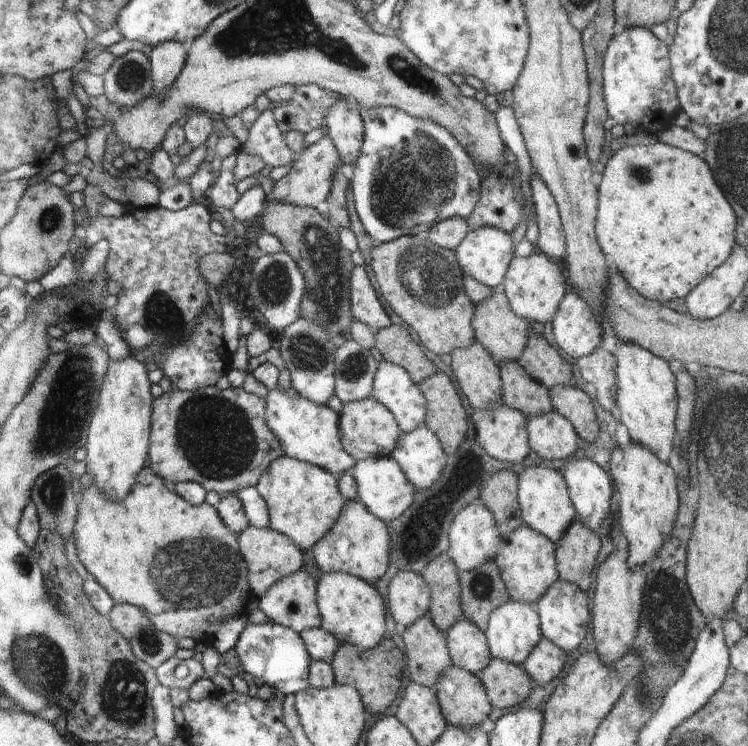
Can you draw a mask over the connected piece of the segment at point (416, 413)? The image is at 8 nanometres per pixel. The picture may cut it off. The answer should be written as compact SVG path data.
M384 359L378 363L370 397L388 408L402 434L408 434L420 424L425 424L425 396L410 375L397 364Z

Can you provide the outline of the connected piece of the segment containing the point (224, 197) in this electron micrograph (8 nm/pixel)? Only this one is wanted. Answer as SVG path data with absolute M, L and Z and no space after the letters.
M230 154L222 160L221 169L215 174L216 179L207 192L213 207L231 209L240 198L240 194L236 190L236 180L234 180L236 161L237 155L234 154Z

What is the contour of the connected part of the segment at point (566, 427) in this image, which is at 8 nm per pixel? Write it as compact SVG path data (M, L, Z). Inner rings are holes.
M554 410L527 417L526 428L530 449L543 460L568 458L580 448L580 438L570 421Z

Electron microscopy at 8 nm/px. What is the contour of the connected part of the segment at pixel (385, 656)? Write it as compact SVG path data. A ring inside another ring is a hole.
M392 639L382 640L376 648L366 650L359 646L339 643L331 665L335 683L355 688L368 715L384 712L396 699L402 678L402 667L407 664L404 649Z

